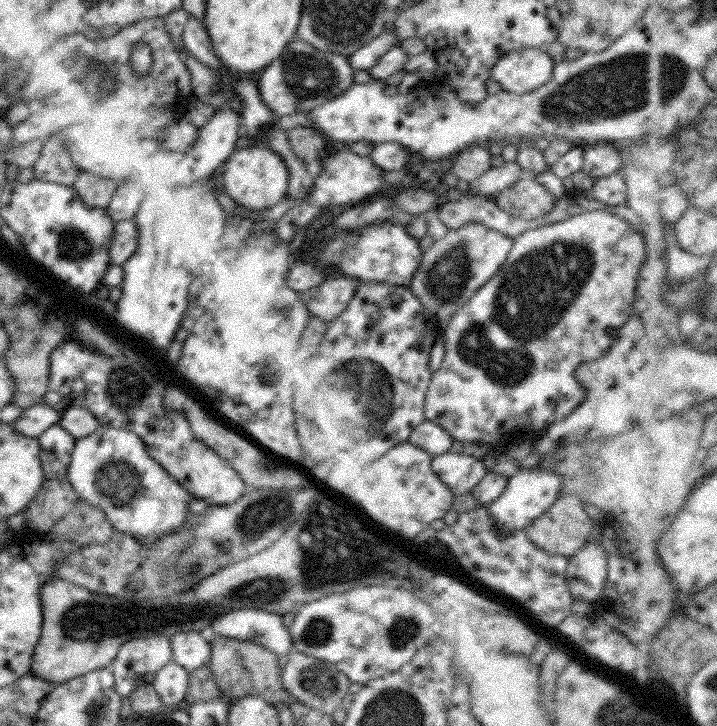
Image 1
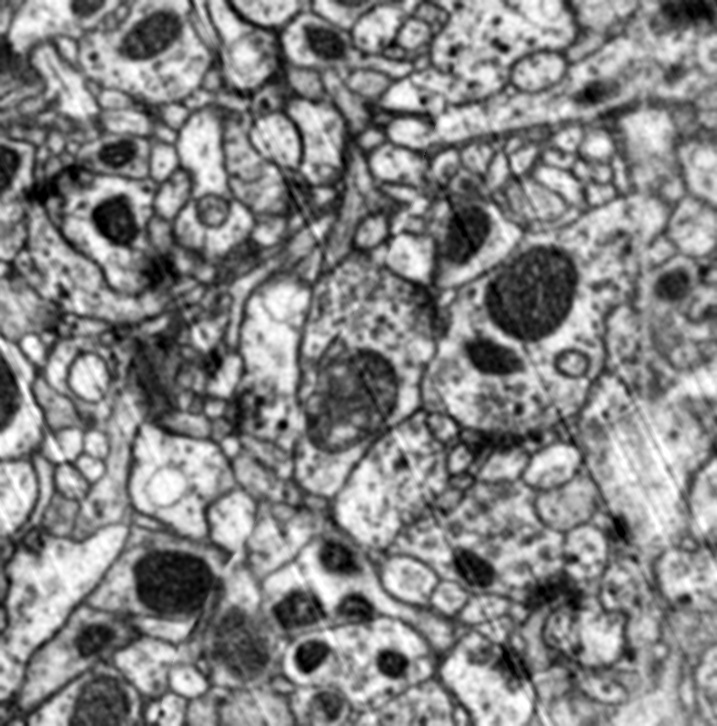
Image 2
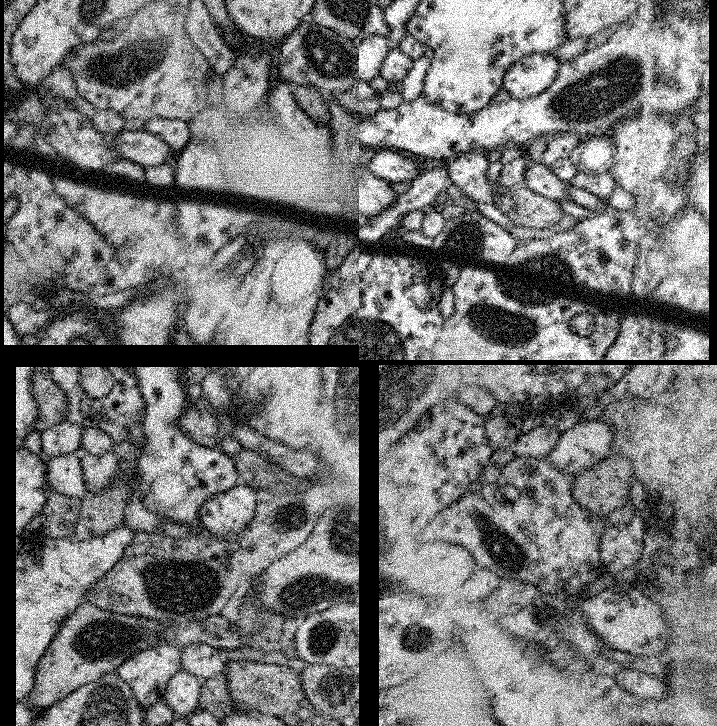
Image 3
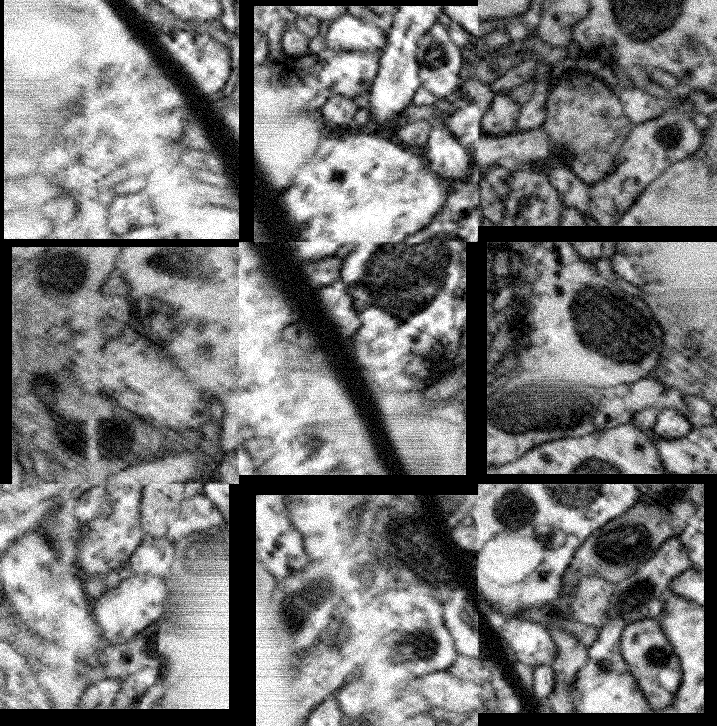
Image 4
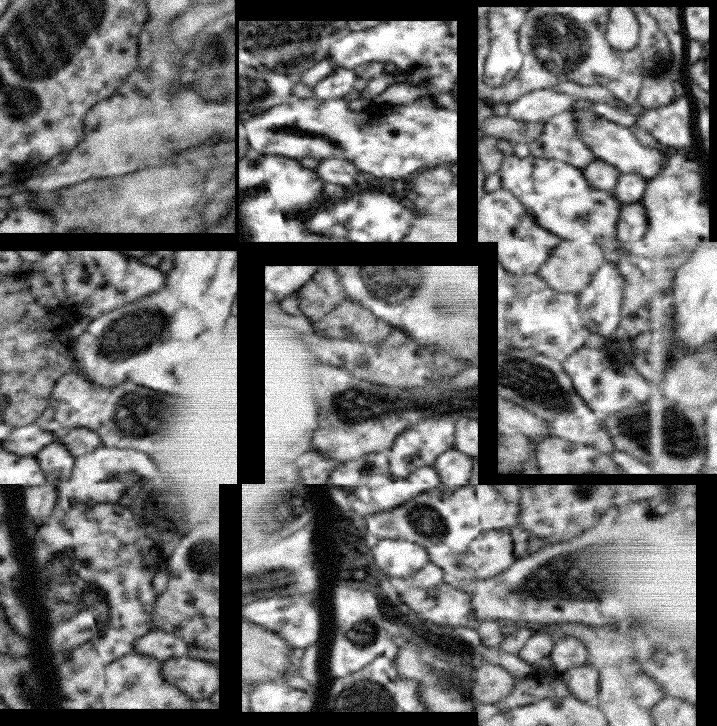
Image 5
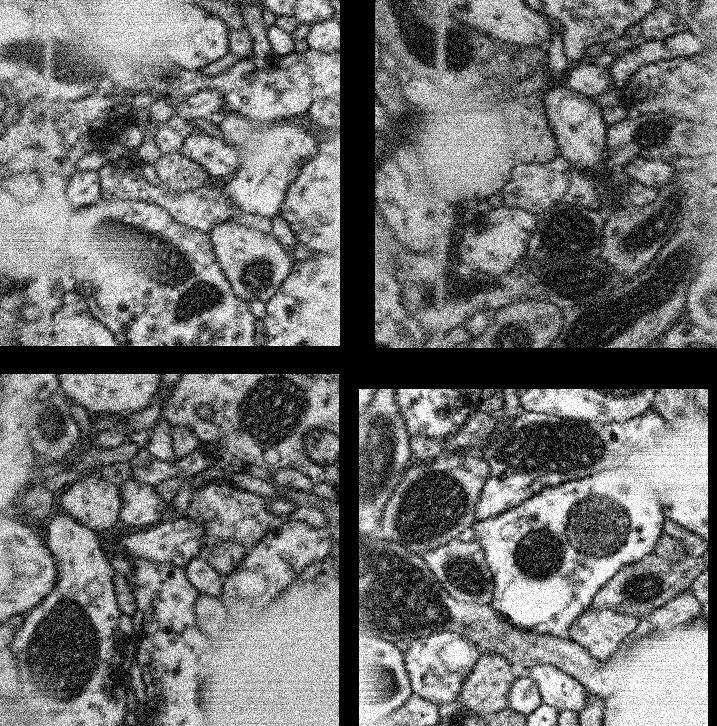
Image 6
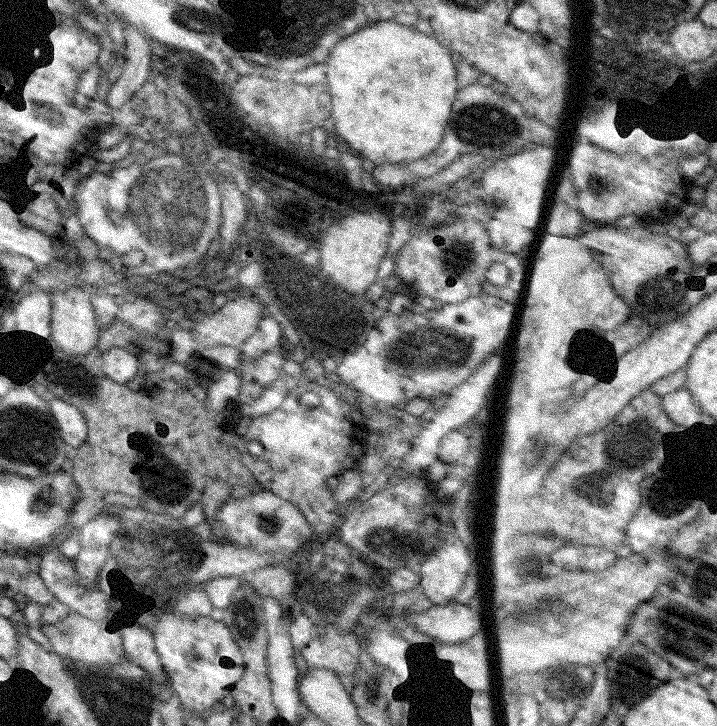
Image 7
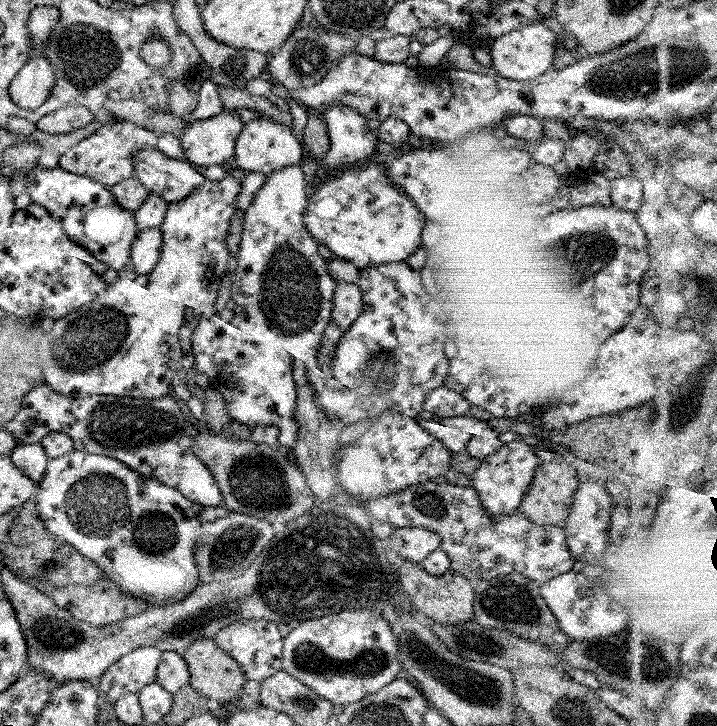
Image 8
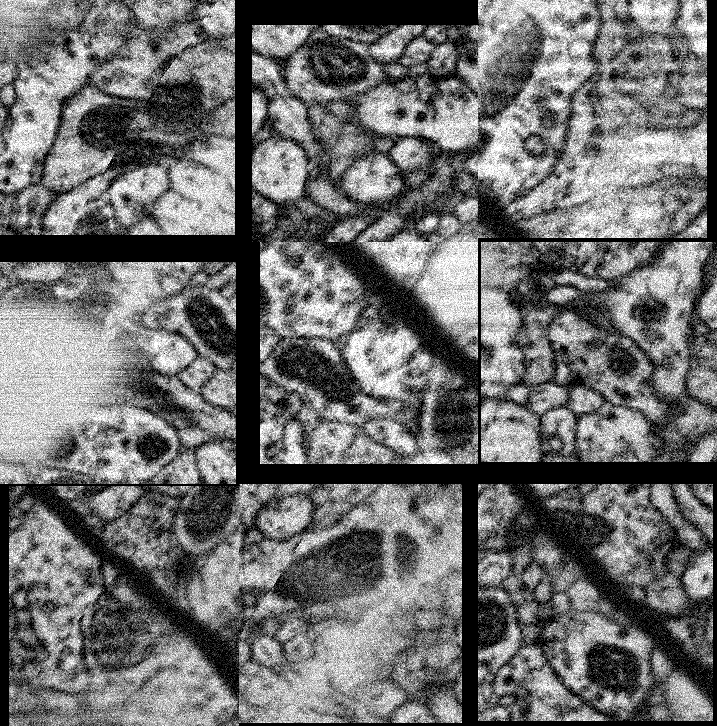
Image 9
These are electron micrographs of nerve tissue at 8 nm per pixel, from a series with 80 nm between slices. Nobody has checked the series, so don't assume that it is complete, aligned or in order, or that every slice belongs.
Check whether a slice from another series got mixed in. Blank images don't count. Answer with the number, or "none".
7

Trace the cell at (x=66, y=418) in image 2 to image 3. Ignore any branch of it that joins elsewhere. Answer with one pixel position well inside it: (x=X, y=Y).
(x=49, y=403)

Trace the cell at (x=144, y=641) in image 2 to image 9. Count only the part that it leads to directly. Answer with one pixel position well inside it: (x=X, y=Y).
(x=131, y=195)

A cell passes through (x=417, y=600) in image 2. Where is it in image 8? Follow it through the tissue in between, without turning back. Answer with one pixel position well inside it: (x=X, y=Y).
(x=412, y=545)

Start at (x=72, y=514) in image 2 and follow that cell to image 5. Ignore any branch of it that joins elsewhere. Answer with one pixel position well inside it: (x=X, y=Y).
(x=321, y=293)

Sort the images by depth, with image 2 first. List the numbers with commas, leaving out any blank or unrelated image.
2, 3, 9, 1, 5, 8, 6, 4

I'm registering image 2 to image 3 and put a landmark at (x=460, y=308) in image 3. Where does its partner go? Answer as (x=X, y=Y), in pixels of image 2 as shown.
(x=451, y=335)

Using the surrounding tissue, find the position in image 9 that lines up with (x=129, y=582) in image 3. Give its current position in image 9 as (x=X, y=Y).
(x=139, y=70)

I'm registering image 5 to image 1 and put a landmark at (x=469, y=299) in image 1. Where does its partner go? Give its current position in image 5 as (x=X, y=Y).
(x=195, y=522)

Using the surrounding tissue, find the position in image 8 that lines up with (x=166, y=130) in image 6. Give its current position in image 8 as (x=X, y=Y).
(x=544, y=143)

